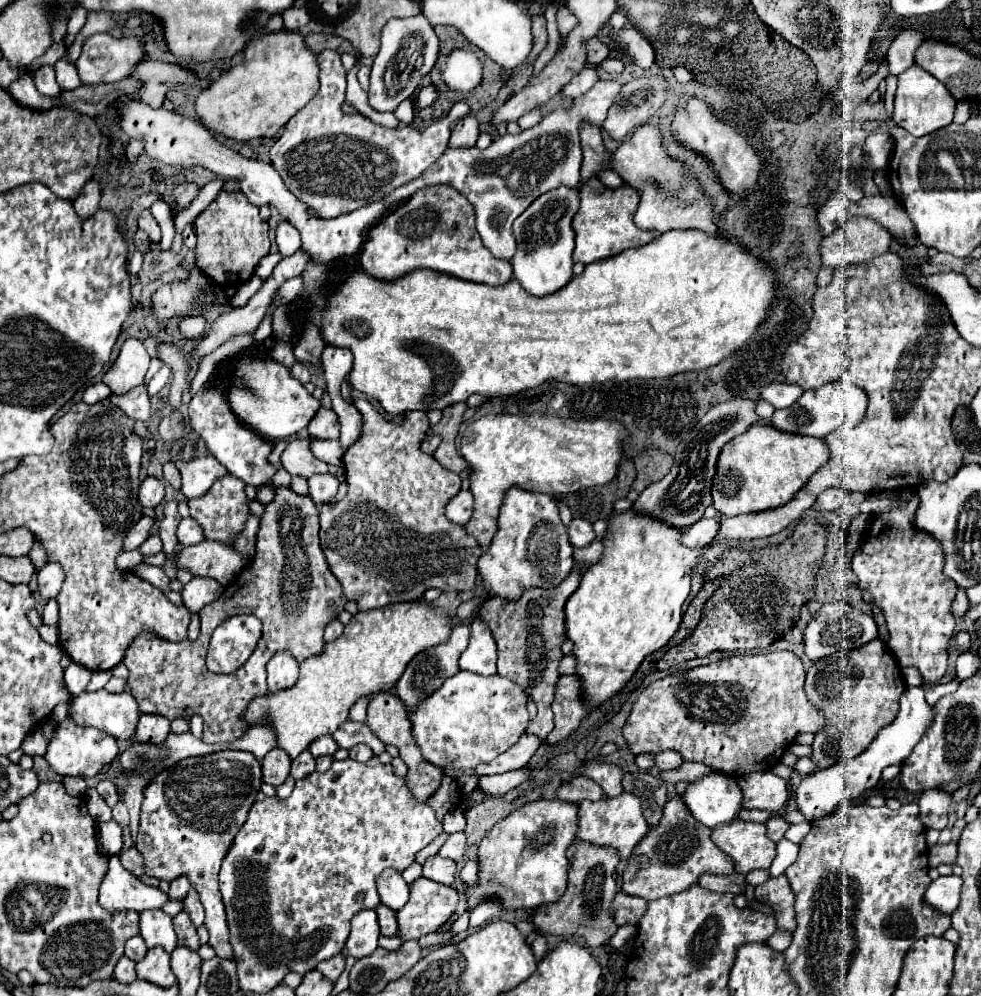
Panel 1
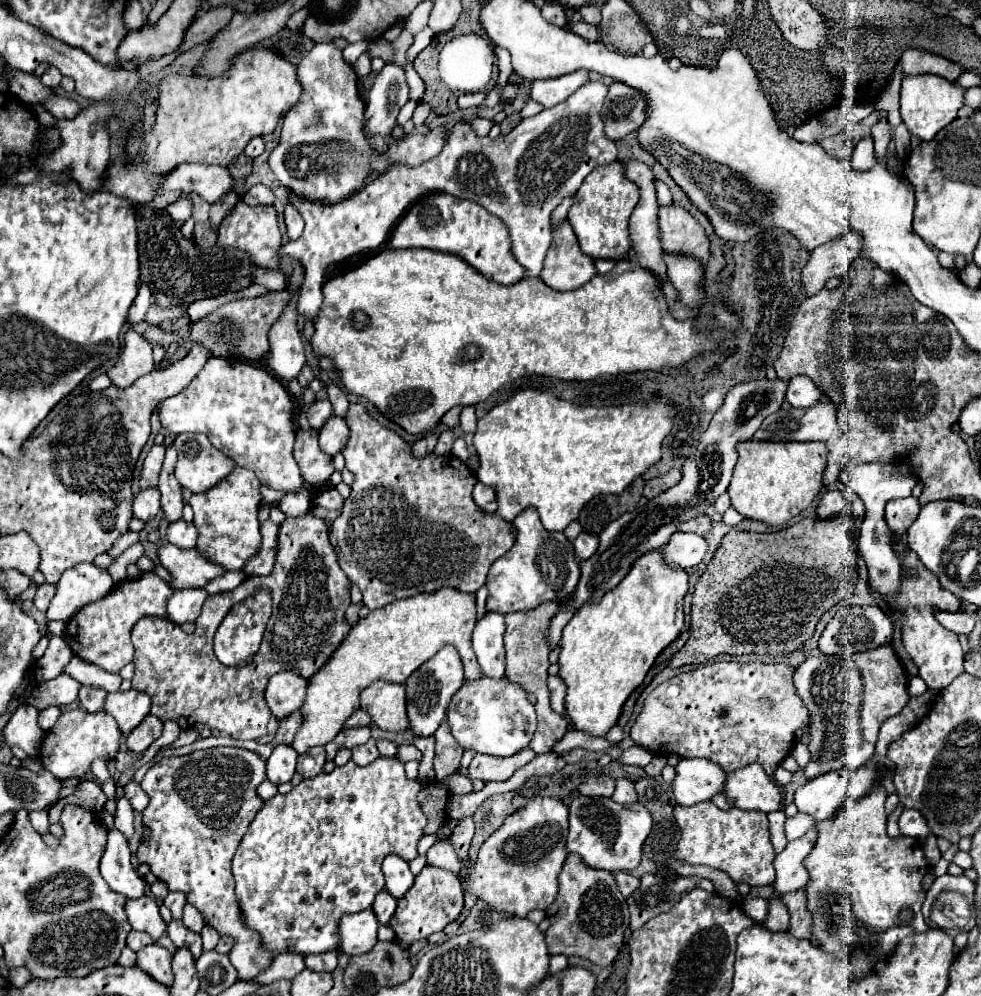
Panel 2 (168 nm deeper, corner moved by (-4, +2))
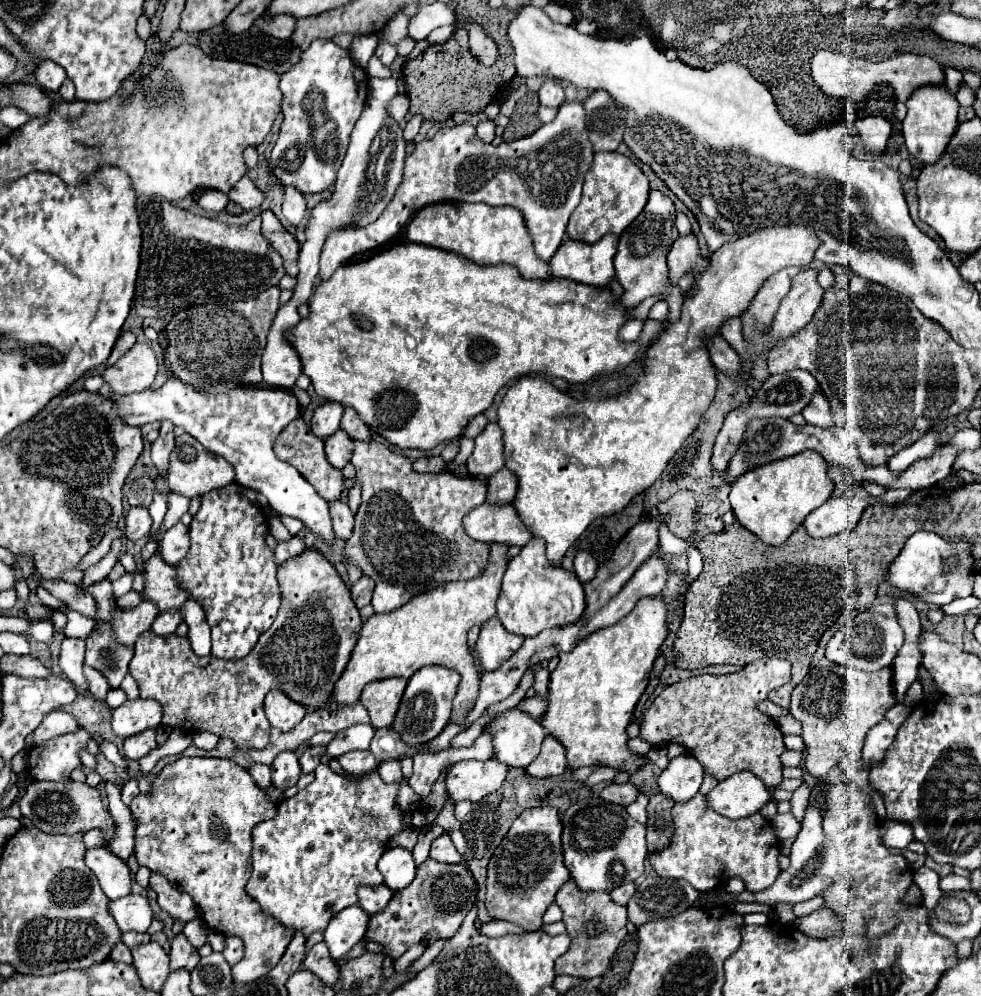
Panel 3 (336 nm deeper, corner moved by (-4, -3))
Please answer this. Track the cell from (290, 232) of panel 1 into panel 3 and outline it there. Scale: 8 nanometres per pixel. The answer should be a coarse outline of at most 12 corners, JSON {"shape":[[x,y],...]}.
{"shape":[[286,186],[282,212],[290,224],[308,216],[304,194]]}

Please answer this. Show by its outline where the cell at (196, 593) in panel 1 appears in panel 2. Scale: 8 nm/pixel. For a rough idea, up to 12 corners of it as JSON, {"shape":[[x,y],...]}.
{"shape":[[206,589],[174,591],[168,619],[194,623],[202,611]]}

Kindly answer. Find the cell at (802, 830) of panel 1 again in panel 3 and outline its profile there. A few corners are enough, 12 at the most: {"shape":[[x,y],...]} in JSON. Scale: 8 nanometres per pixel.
{"shape":[[790,812],[772,818],[780,840],[796,836],[800,824]]}

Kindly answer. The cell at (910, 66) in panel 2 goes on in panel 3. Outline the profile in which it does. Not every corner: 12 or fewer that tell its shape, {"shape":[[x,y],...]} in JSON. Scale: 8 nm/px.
{"shape":[[822,50],[812,76],[826,94],[853,102],[874,84],[898,102],[944,84],[930,56],[898,54],[873,63]]}

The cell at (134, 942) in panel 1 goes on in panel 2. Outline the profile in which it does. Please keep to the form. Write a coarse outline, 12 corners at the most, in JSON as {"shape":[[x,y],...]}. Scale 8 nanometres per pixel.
{"shape":[[130,931],[128,947],[140,951],[154,943],[148,933]]}

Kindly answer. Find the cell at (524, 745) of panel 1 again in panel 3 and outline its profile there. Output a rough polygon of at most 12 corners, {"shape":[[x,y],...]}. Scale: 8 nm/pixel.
{"shape":[[498,760],[450,766],[450,802],[478,802],[496,792],[508,766]]}

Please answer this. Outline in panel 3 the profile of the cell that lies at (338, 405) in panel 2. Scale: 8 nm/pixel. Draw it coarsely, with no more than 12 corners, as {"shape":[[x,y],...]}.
{"shape":[[344,408],[342,430],[352,440],[370,440],[370,430],[352,408]]}

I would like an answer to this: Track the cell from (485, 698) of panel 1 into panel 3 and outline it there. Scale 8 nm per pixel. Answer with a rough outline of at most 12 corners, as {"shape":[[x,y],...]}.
{"shape":[[512,708],[488,726],[496,760],[528,768],[546,730]]}

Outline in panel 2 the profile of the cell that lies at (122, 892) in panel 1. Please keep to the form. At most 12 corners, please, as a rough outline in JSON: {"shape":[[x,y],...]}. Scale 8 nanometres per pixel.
{"shape":[[108,831],[100,875],[112,891],[140,899],[146,881],[134,871],[128,841]]}

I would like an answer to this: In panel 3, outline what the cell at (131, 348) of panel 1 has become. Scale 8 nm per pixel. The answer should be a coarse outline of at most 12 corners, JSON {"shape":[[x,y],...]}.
{"shape":[[136,342],[104,380],[116,394],[148,390],[158,360]]}

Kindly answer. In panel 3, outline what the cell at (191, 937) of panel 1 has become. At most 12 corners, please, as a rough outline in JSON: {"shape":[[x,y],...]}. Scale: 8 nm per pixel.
{"shape":[[184,934],[170,948],[170,970],[192,970],[200,956]]}

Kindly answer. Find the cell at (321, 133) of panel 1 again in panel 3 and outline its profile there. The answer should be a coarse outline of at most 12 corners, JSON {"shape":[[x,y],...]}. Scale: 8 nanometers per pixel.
{"shape":[[314,40],[280,76],[272,172],[302,194],[336,182],[368,74]]}

